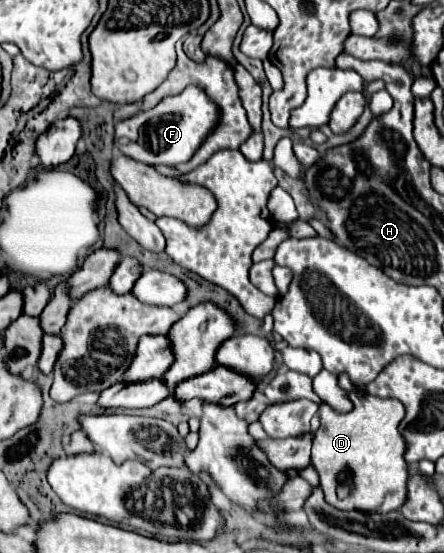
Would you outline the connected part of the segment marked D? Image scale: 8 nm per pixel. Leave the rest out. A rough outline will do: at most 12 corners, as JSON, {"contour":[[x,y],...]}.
{"contour":[[359,388],[319,404],[311,464],[335,508],[405,502],[405,410]]}

